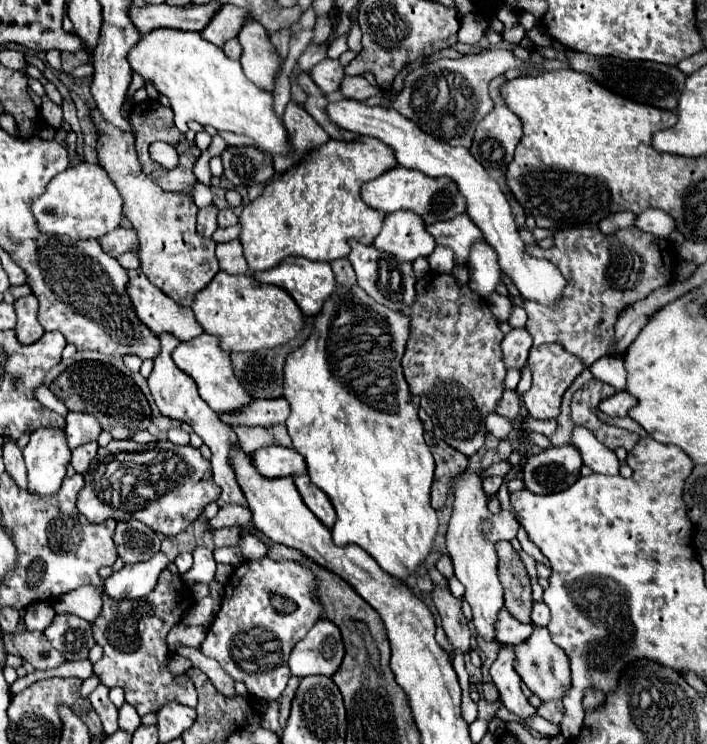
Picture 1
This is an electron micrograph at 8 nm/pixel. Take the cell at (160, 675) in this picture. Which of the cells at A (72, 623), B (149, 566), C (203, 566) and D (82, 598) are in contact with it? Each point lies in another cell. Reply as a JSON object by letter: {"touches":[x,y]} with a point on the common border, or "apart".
{"A":{"touches":[92,633]},"B":{"touches":[137,598]},"C":{"touches":[185,582]},"D":{"touches":[101,609]}}

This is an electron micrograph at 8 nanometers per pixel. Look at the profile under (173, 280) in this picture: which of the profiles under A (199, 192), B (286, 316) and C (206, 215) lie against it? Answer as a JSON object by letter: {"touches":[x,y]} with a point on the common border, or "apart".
{"A":{"touches":[193,200]},"B":{"touches":[202,288]},"C":{"touches":[196,229]}}

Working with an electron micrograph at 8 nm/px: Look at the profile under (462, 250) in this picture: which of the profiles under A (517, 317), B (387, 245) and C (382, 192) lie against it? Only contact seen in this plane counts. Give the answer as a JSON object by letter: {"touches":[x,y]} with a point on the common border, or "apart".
{"A":"apart","B":{"touches":[430,234]},"C":{"touches":[446,219]}}

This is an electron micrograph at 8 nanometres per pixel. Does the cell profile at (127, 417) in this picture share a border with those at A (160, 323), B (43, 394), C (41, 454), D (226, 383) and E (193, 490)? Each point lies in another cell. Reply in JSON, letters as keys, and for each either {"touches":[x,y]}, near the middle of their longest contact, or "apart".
{"A":"apart","B":{"touches":[58,399]},"C":"apart","D":"apart","E":{"touches":[120,439]}}

